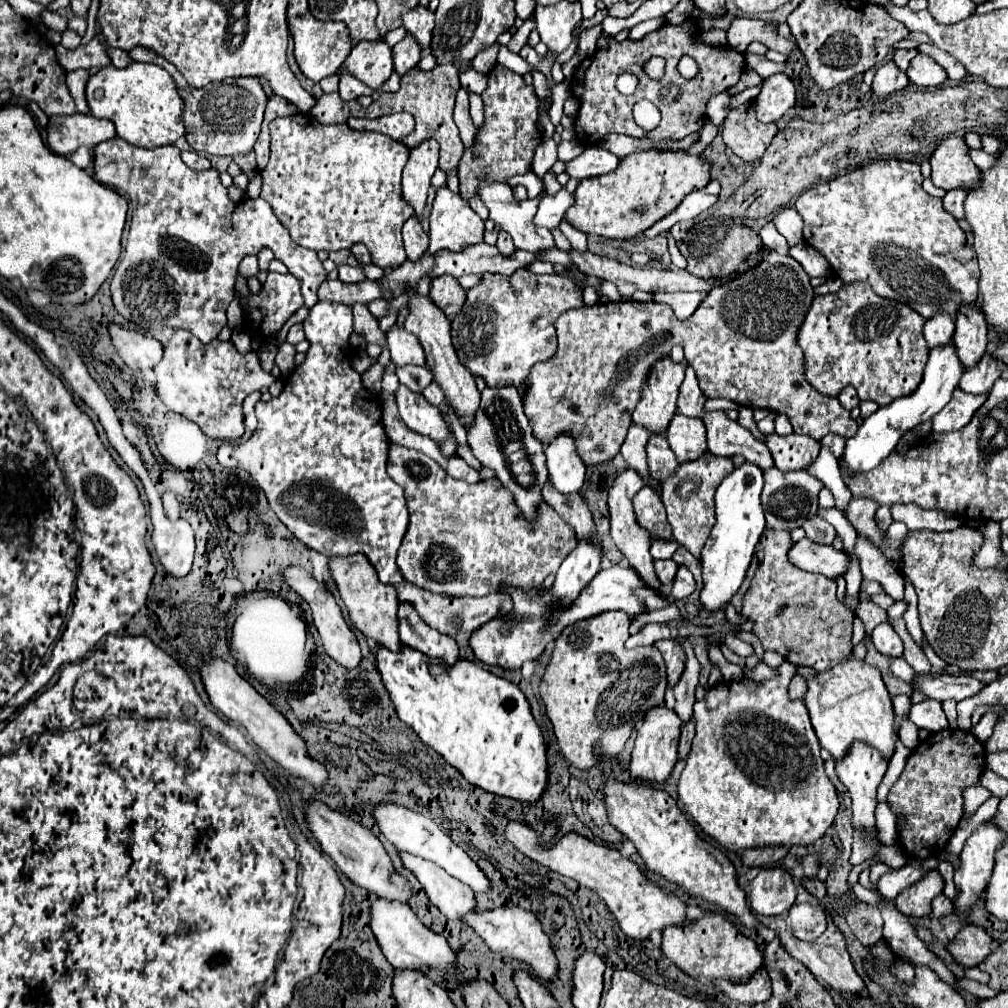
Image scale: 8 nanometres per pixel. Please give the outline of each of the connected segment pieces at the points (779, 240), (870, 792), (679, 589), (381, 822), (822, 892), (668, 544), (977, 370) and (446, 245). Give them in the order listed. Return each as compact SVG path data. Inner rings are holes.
M773 223L763 225L763 227L759 229L759 237L763 239L763 245L765 245L765 247L777 249L777 251L781 251L781 253L785 253L785 255L789 253L789 245L787 245L785 237L775 229Z
M853 743L853 747L849 749L849 755L845 755L845 759L835 761L835 771L841 779L841 783L847 787L851 801L853 801L853 827L863 827L863 831L867 831L867 839L873 845L879 845L877 839L877 829L875 829L875 791L885 775L889 767L889 759L885 759L885 755L881 755L881 751L873 751L873 747L869 747L867 743Z
M679 567L677 571L677 577L673 581L673 599L675 601L681 601L681 599L687 599L691 593L695 591L695 579L691 575L691 571L687 567Z
M375 803L371 815L377 821L377 827L385 835L385 839L389 843L393 843L397 849L419 855L423 859L429 859L429 861L437 863L451 877L457 877L459 881L467 883L475 893L485 893L485 891L491 889L489 879L483 875L483 871L477 867L477 863L459 845L455 845L451 841L451 837L447 833L443 833L429 817L425 817L421 813L415 813L413 809L397 805L397 803Z
M811 879L811 881L805 883L805 889L807 889L813 897L817 897L819 901L825 901L827 889L825 889L825 883L823 883L823 881L819 881L819 879Z
M653 539L651 543L651 555L655 559L671 559L673 553L677 551L679 543L677 541L663 541L663 539Z
M985 355L985 357L981 357L981 363L977 363L977 367L971 367L969 371L963 373L963 377L959 381L959 389L965 393L973 393L973 395L987 393L987 391L991 391L993 383L999 379L999 375L1001 375L999 363L993 357Z
M447 187L437 189L435 201L429 215L429 253L437 253L441 249L447 251L463 251L469 245L477 245L483 241L483 221L481 217L467 205L467 201L461 199L459 193L451 193Z

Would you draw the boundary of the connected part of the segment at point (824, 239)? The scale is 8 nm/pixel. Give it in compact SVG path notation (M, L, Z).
M897 159L875 161L829 183L807 189L797 197L795 209L805 221L805 243L817 249L831 263L843 283L867 281L877 295L907 303L925 319L937 311L955 317L961 305L977 301L979 267L975 251L967 243L959 223L945 213L941 199L927 195L921 183L923 175L919 163Z

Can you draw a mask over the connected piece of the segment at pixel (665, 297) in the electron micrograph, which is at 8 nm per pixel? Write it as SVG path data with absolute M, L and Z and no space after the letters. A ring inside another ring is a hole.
M657 292L654 294L653 299L656 302L669 303L673 307L673 311L675 311L675 317L679 317L681 321L685 321L701 305L701 301L705 299L705 295L699 292Z

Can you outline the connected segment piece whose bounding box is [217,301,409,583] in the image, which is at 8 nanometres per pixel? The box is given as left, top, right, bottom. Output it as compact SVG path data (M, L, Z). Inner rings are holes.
M317 301L317 305L309 309L303 329L305 339L311 343L305 361L289 375L279 397L255 405L257 429L251 439L245 443L223 443L217 451L217 461L223 467L239 467L247 471L265 491L269 507L279 521L287 525L305 547L323 553L325 557L347 557L355 555L357 543L361 543L361 553L371 557L379 581L389 583L389 577L397 571L395 557L409 525L409 513L403 489L385 473L389 439L381 423L381 405L375 399L365 399L381 395L363 387L361 375L349 361L349 335L353 333L351 307L335 301Z

